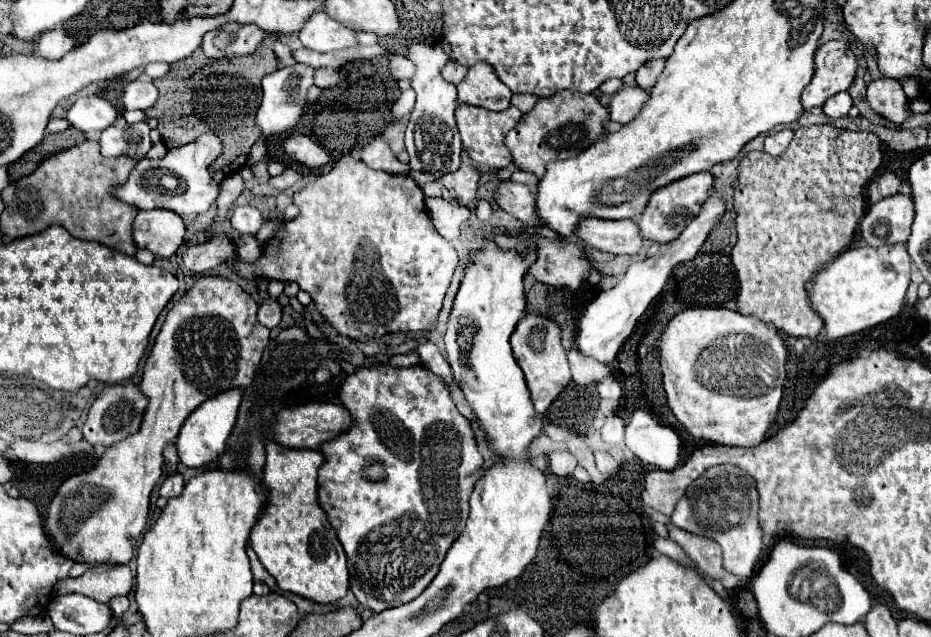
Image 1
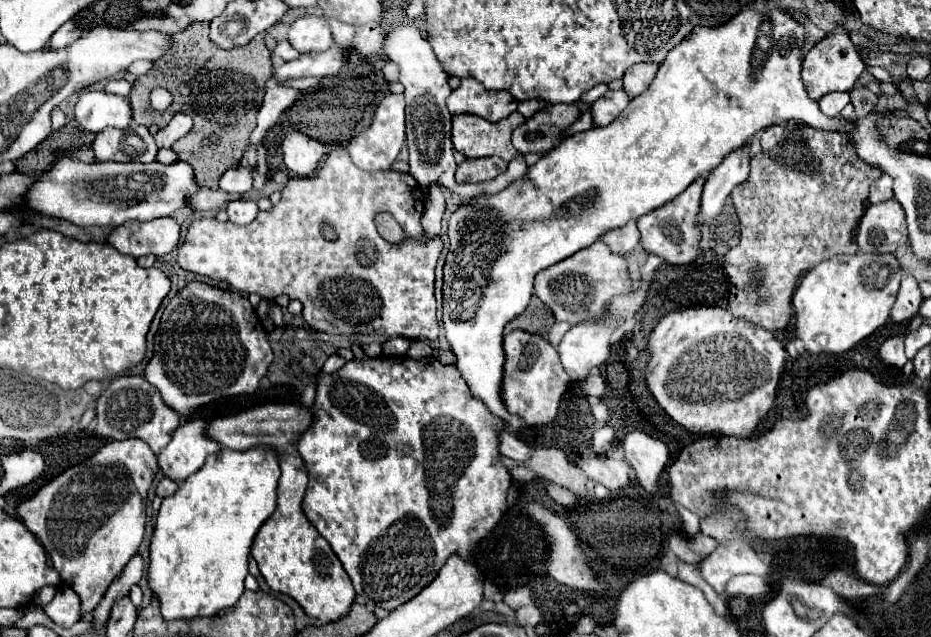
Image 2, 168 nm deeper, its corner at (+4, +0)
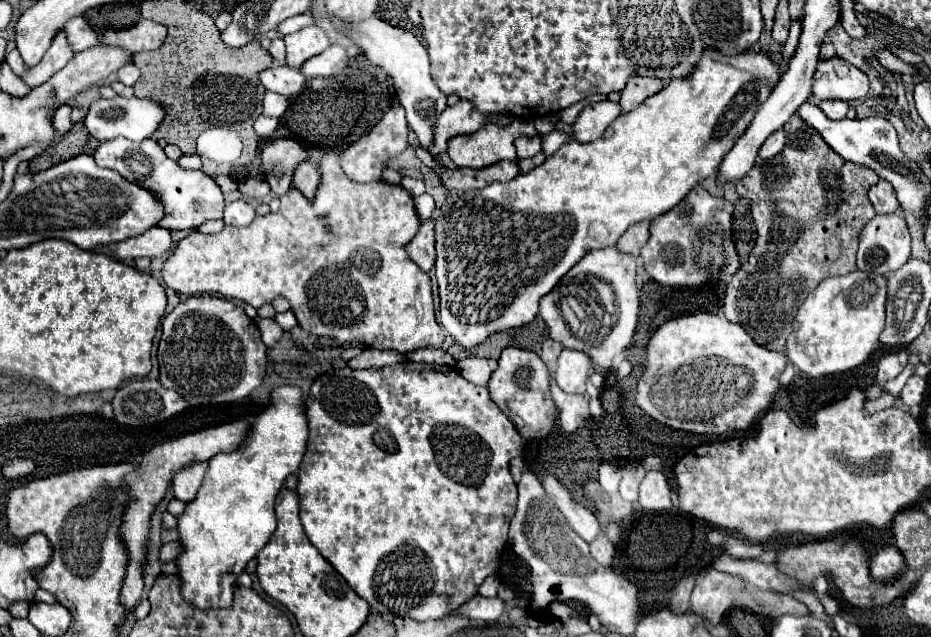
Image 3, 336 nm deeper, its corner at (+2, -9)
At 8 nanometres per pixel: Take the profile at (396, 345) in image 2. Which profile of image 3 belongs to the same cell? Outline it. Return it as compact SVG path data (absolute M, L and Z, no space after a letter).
M365 348L359 356L347 362L351 368L373 368L373 366L391 366L405 360L405 356L393 352L393 350L375 350L375 348Z

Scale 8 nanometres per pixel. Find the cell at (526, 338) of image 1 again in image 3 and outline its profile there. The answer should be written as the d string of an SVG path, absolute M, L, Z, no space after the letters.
M505 348L499 358L499 368L491 374L487 386L491 400L513 422L513 426L525 440L545 438L555 426L557 408L549 392L549 376L551 376L549 368L535 352L519 348Z

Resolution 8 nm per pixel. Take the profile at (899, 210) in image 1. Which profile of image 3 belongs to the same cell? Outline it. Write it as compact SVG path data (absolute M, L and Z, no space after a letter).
M901 214L875 216L859 234L857 270L889 276L891 272L901 268L909 260L909 256L911 256L911 238L909 238L909 230Z

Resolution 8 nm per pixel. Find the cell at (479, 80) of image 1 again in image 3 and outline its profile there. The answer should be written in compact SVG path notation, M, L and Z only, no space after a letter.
M459 100L455 106L447 106L441 116L435 122L433 130L433 142L429 146L429 152L439 156L447 150L447 140L461 134L471 134L485 126L487 122L493 122L495 114L479 114L471 102Z

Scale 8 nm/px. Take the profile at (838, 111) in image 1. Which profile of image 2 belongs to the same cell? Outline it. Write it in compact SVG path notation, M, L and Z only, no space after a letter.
M831 93L821 97L819 107L827 117L837 117L847 103L849 103L849 93Z

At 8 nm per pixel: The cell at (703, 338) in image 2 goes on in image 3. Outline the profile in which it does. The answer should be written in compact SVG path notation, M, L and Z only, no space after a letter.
M707 312L687 314L663 322L651 336L647 344L647 366L635 388L635 402L653 420L675 430L697 434L725 434L731 430L747 430L773 400L783 368L785 356L781 352L771 352L755 344L739 324L731 324L727 318Z

